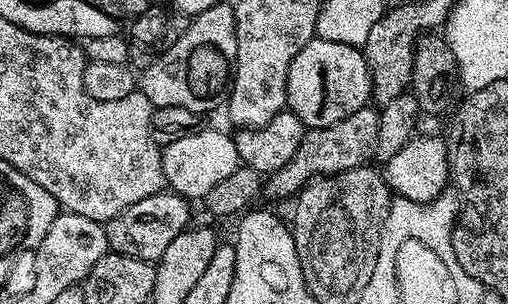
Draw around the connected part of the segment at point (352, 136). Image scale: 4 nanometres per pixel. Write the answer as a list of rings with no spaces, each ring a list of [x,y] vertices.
[[[368,107],[357,111],[353,115],[349,115],[349,119],[341,119],[341,123],[333,123],[333,127],[317,127],[316,129],[307,129],[303,134],[301,143],[297,146],[297,151],[293,154],[293,159],[289,159],[289,163],[285,163],[285,167],[281,167],[276,173],[270,174],[265,181],[265,193],[266,196],[271,196],[271,199],[278,199],[280,197],[295,197],[300,189],[304,189],[309,182],[315,180],[317,177],[328,177],[334,173],[340,173],[341,171],[349,171],[350,169],[356,169],[358,165],[364,164],[375,152],[375,146],[379,140],[379,109],[375,107]]]

